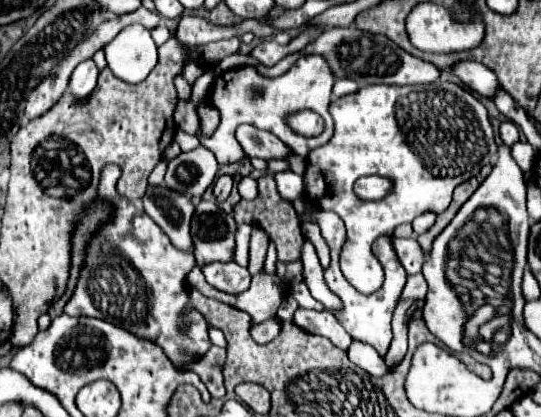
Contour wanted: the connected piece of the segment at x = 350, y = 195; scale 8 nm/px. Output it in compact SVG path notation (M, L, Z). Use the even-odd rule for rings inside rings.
M438 80L432 84L416 84L416 86L388 86L388 84L364 86L354 94L332 100L330 116L334 118L334 134L330 142L314 148L308 154L308 166L304 174L306 194L312 196L322 210L334 210L344 220L348 242L340 258L342 272L356 290L360 290L362 294L370 294L376 292L384 282L384 270L370 250L372 242L380 236L388 234L392 236L396 226L412 222L424 210L434 210L438 214L444 212L452 200L454 188L476 176L482 166L492 164L498 146L494 142L492 124L484 104L454 82ZM370 174L394 180L396 182L394 192L390 192L382 200L360 200L354 194L352 184L356 182L356 178Z

